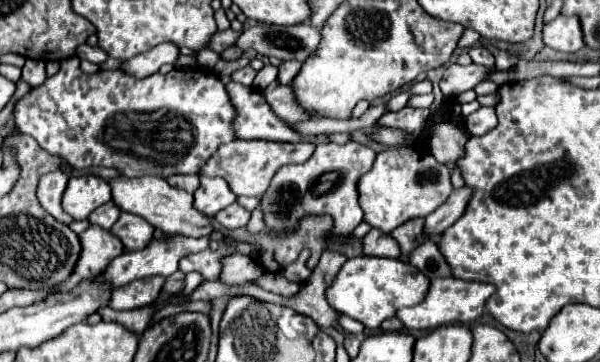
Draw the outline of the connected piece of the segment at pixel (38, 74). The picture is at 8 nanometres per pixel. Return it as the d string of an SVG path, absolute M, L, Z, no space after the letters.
M27 59L27 61L25 61L25 67L23 67L23 79L25 79L31 87L41 85L41 83L47 79L47 73L45 73L45 63L43 63L43 61L33 61L33 59Z

